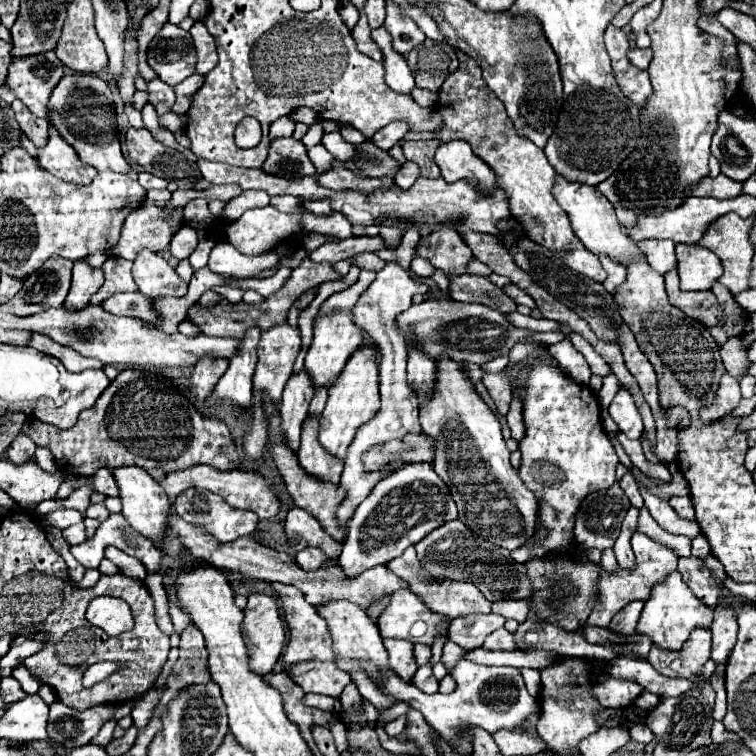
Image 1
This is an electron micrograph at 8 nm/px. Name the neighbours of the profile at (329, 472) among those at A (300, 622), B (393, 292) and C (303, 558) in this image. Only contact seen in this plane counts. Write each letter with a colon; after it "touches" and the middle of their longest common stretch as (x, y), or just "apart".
A: apart
B: touches (341, 472)
C: apart

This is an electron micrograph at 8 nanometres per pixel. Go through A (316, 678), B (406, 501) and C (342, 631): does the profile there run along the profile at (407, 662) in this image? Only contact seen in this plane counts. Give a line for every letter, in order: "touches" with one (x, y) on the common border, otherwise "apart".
A: apart
B: apart
C: touches (386, 652)

